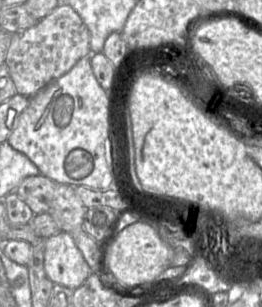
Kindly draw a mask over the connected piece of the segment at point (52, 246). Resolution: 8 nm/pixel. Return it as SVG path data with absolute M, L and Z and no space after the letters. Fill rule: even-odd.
M59 231L44 240L44 270L54 284L73 290L92 274L72 235L66 231Z

